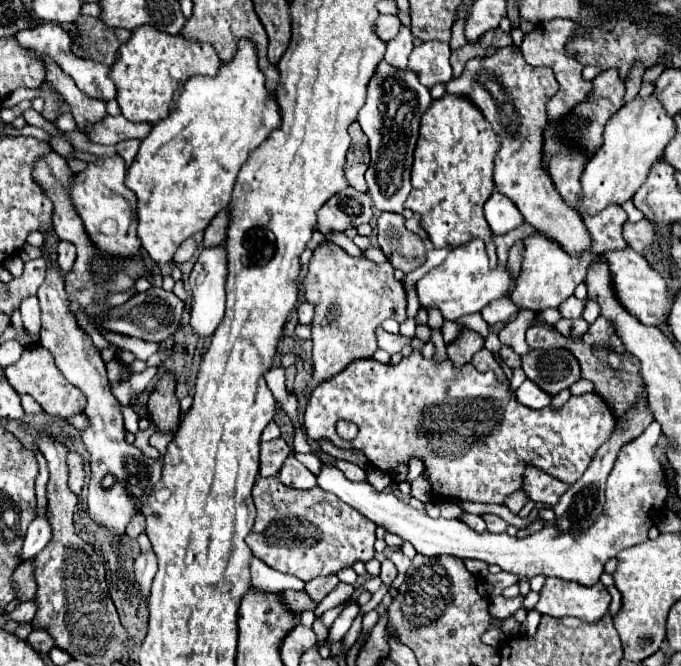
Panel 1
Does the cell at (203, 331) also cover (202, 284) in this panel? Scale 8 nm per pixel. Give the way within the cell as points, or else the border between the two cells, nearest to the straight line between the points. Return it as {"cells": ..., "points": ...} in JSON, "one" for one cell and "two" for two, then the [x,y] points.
{"cells":"one","points":[[204,308]]}

